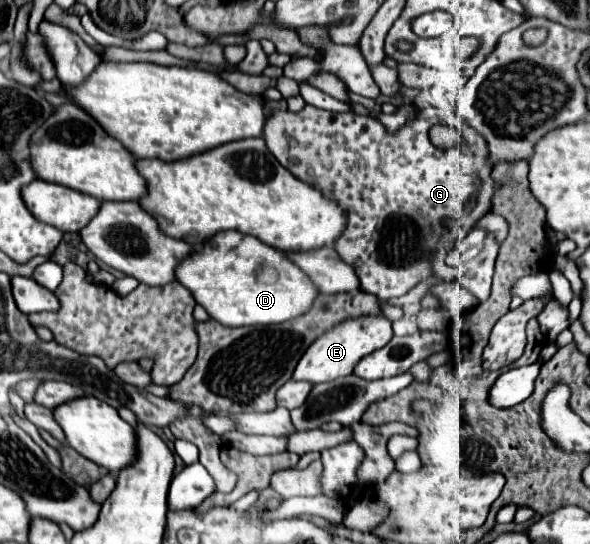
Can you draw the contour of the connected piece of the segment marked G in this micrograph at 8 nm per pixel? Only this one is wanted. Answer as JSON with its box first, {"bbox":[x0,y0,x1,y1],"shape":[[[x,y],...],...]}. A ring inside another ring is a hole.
{"bbox":[263,104,495,300],"shape":[[[307,104],[301,112],[273,110],[265,126],[263,136],[267,148],[279,160],[279,164],[285,166],[299,180],[321,190],[325,198],[339,200],[339,206],[347,216],[347,226],[343,230],[343,236],[339,236],[333,242],[335,252],[355,270],[359,278],[359,288],[369,294],[375,294],[379,300],[399,298],[407,294],[413,286],[417,286],[421,280],[433,274],[429,260],[435,256],[435,250],[443,246],[443,238],[447,230],[443,228],[441,232],[441,228],[437,228],[437,224],[433,226],[433,222],[439,222],[439,226],[457,222],[463,230],[471,230],[467,226],[473,226],[491,208],[491,196],[495,192],[495,182],[489,176],[491,168],[487,166],[487,162],[485,168],[477,166],[465,154],[461,154],[459,148],[433,146],[429,140],[429,130],[433,124],[441,124],[441,122],[443,122],[443,114],[437,112],[435,108],[427,108],[421,110],[413,122],[401,126],[397,134],[387,134],[377,118],[367,118],[347,112],[343,114],[329,112]],[[481,180],[483,186],[479,186],[479,194],[475,196],[475,206],[467,210],[465,204],[473,200],[473,192],[477,188],[475,184]]]}

